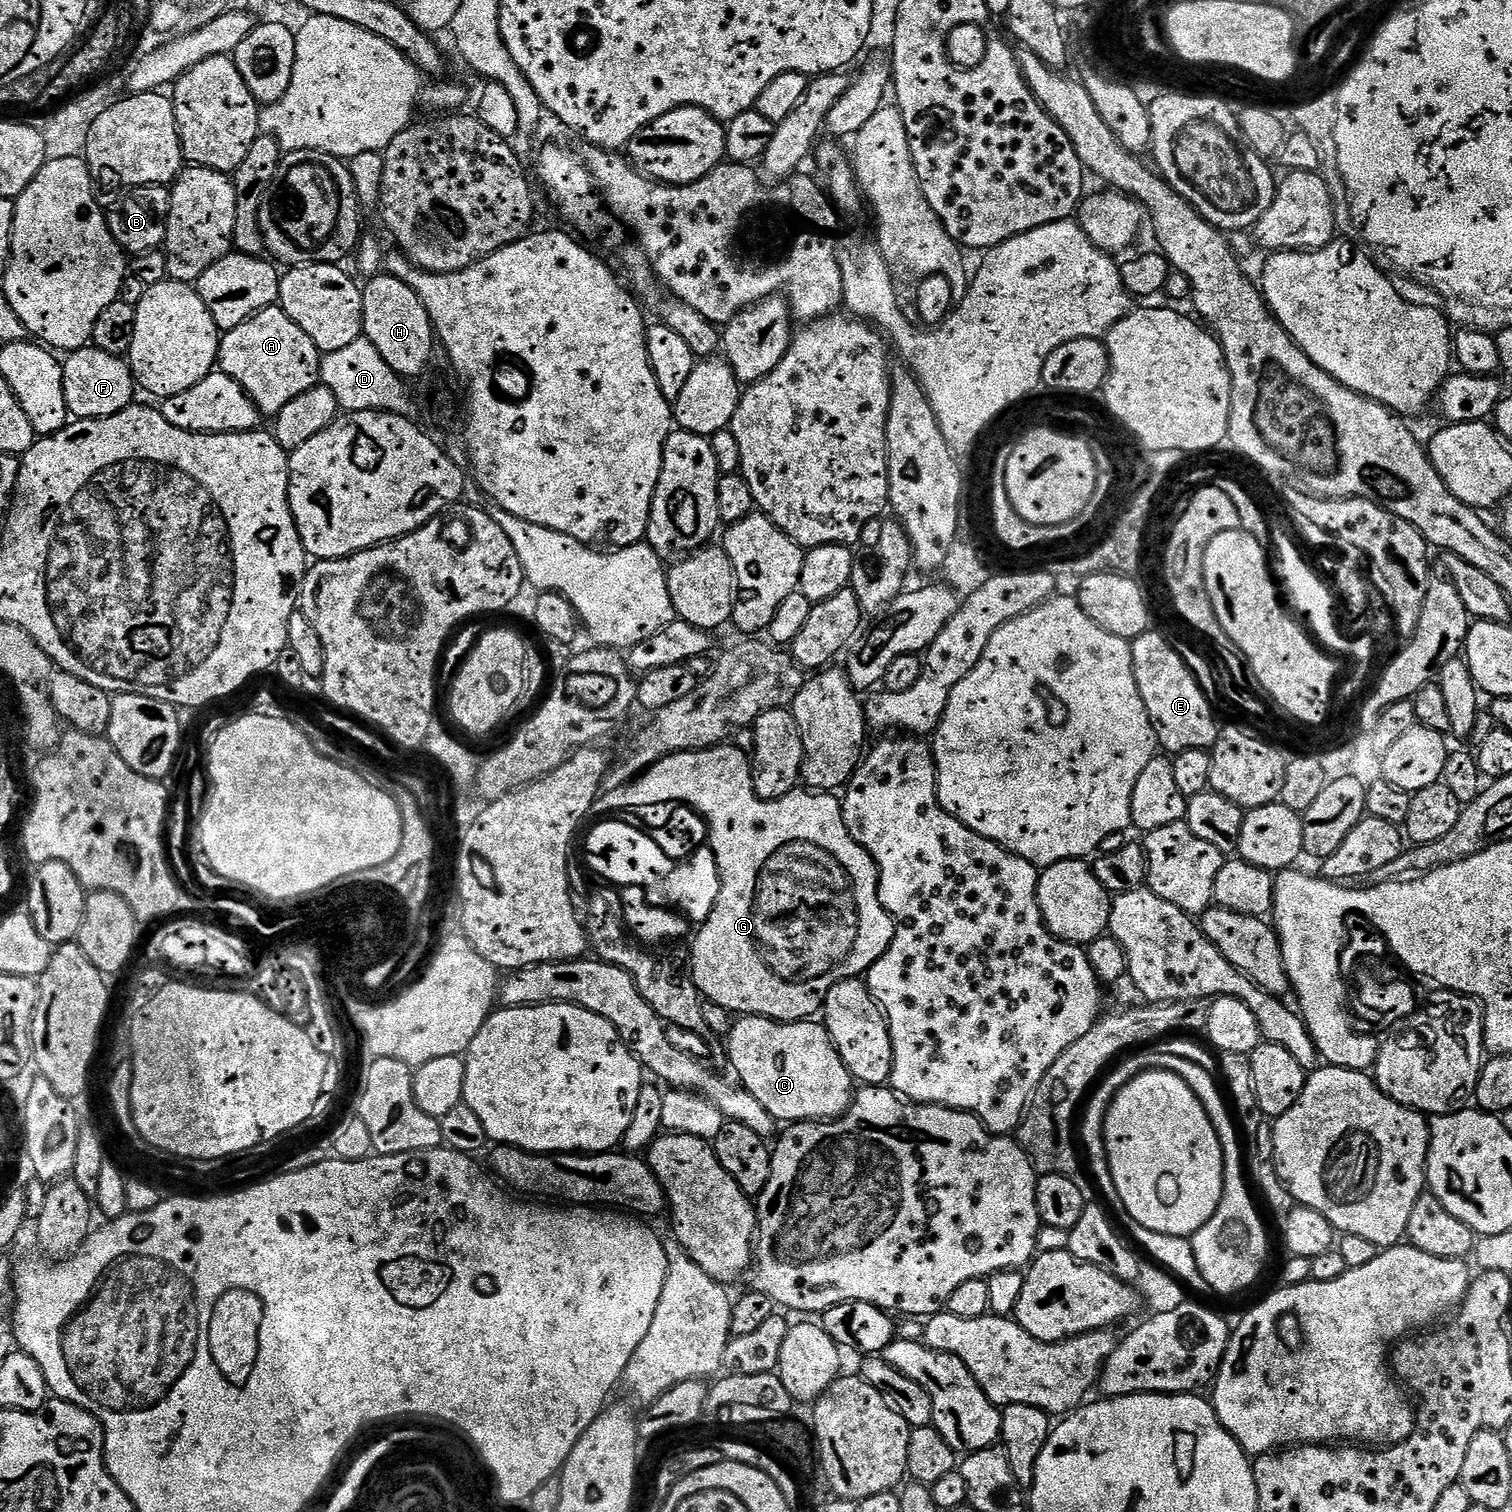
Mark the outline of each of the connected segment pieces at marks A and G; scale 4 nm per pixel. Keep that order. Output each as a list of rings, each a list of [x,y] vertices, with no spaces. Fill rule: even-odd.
[[[273,306],[254,314],[242,326],[234,326],[234,330],[223,333],[220,338],[220,355],[218,357],[219,371],[225,372],[246,394],[256,403],[261,417],[275,418],[288,402],[293,402],[300,394],[321,383],[320,362],[322,353],[320,349],[310,342],[310,337],[302,326],[298,326],[284,313],[284,309]]]
[[[725,742],[700,751],[678,752],[672,756],[662,757],[649,770],[638,775],[632,783],[625,785],[620,792],[620,799],[628,804],[652,804],[652,800],[692,800],[692,804],[696,804],[696,808],[700,808],[700,812],[704,812],[704,816],[708,816],[708,820],[712,820],[712,840],[716,840],[714,872],[715,875],[720,875],[718,883],[723,892],[718,894],[718,902],[714,906],[710,918],[691,937],[693,940],[690,975],[701,997],[740,1016],[765,1016],[771,1020],[785,1022],[810,1020],[823,1009],[826,994],[830,994],[830,990],[835,984],[843,980],[863,977],[868,969],[874,966],[874,962],[878,962],[878,958],[882,958],[882,954],[888,949],[896,933],[896,922],[880,901],[878,873],[876,864],[872,861],[872,855],[861,844],[854,842],[850,830],[846,830],[841,797],[815,790],[797,790],[777,800],[762,800],[752,785],[752,762],[749,753],[745,749],[743,752],[742,749],[735,748],[733,744]],[[808,948],[816,951],[812,956],[812,960],[816,964],[808,964]],[[823,948],[828,952],[834,951],[835,948],[840,951],[833,964],[828,964],[827,954],[820,952]]]

